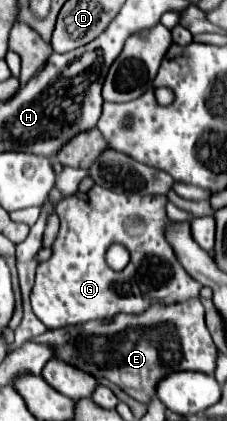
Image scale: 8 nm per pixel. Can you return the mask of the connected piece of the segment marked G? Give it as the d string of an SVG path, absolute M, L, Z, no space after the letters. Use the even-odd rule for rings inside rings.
M94 185L88 193L90 201L86 203L84 199L72 195L64 197L56 205L56 213L60 217L60 233L58 239L52 247L52 257L48 261L42 261L36 267L36 283L32 289L32 309L36 317L48 327L48 329L60 329L66 325L78 325L86 323L92 319L112 319L118 313L130 313L130 315L142 315L148 311L152 305L162 303L162 305L174 305L182 303L188 299L194 299L200 295L202 285L194 281L184 267L180 265L178 257L174 255L172 245L166 239L166 231L170 227L170 219L166 215L166 195L118 195L110 189ZM110 243L122 243L130 251L130 263L126 265L124 271L112 271L106 261L106 249Z

